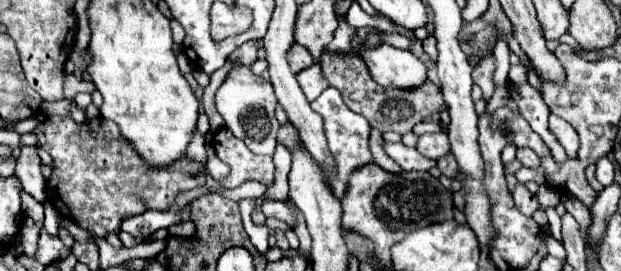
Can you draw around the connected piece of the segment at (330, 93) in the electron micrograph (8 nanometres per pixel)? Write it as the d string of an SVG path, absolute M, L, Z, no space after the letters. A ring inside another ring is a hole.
M328 87L314 103L312 103L312 109L324 119L324 133L326 133L326 139L328 139L328 145L330 145L330 151L336 159L336 167L338 167L338 173L336 175L330 175L328 177L328 183L332 187L332 193L342 199L344 197L344 191L346 191L346 183L348 183L348 175L354 171L354 167L362 167L364 163L372 163L372 155L370 155L370 149L368 149L368 135L370 135L370 125L364 117L360 117L358 113L352 113L346 103L342 101L340 97L340 91L336 87Z

